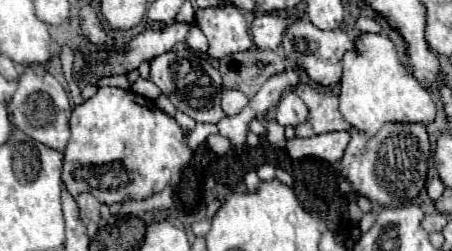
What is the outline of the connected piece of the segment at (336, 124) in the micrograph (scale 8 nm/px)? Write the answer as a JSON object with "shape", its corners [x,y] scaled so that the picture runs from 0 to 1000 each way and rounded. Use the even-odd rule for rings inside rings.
{"shape":[[[659,335],[650,367],[677,406],[686,470],[677,494],[655,510],[655,542],[699,542],[717,526],[774,518],[774,494],[757,470],[748,438],[748,382],[730,359],[712,359],[690,335]]]}

